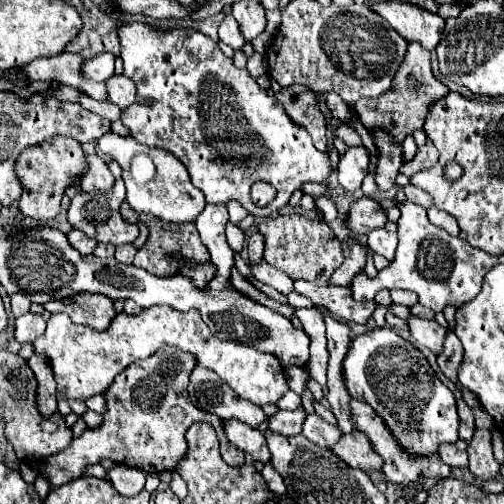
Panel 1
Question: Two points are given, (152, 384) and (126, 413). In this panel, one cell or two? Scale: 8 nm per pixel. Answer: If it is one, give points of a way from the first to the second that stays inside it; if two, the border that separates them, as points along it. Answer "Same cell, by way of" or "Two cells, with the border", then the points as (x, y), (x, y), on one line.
Same cell, by way of (135, 408)

